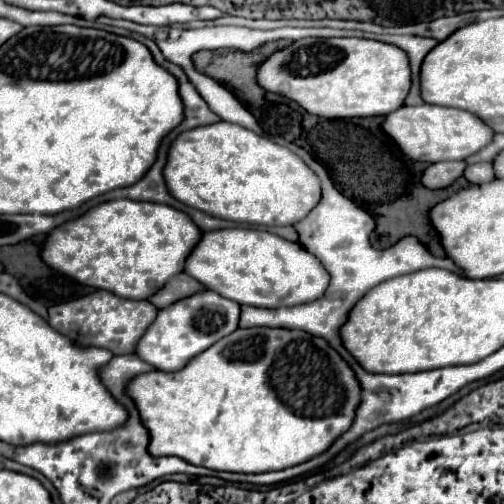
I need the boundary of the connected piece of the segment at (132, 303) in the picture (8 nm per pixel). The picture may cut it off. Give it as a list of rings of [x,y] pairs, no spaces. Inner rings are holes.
[[[95,291],[85,297],[49,307],[49,325],[55,331],[69,337],[75,345],[111,349],[113,355],[133,353],[137,341],[143,337],[145,329],[153,323],[155,317],[157,307],[153,307],[149,301],[123,299],[109,291]]]

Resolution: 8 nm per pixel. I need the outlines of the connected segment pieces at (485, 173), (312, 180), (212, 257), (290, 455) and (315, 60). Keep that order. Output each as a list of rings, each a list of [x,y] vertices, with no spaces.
[[[475,163],[467,165],[463,171],[463,177],[471,183],[489,183],[495,179],[493,175],[493,165],[491,163]]]
[[[227,121],[183,131],[169,147],[163,177],[169,193],[187,207],[205,211],[211,217],[247,225],[293,225],[301,221],[321,197],[317,175],[309,171],[309,167],[293,151]]]
[[[243,227],[205,231],[187,255],[183,273],[239,305],[269,309],[309,303],[321,297],[329,285],[329,275],[319,259],[309,255],[299,243],[285,241],[269,231]]]
[[[253,327],[253,329],[237,329],[225,339],[219,339],[203,351],[201,355],[195,355],[189,365],[185,365],[181,371],[165,373],[165,371],[147,371],[131,379],[125,387],[125,393],[135,401],[141,423],[147,427],[149,433],[149,451],[157,451],[151,455],[175,455],[185,459],[191,465],[201,465],[215,471],[235,471],[235,473],[265,473],[265,471],[279,471],[293,465],[299,465],[303,461],[309,461],[313,455],[319,455],[341,435],[349,429],[349,423],[353,423],[353,415],[357,409],[357,401],[361,401],[361,385],[357,383],[351,367],[325,343],[325,339],[317,339],[313,335],[307,335],[305,331],[289,331],[289,329],[269,329],[269,327]]]
[[[299,39],[273,55],[257,69],[257,83],[275,95],[283,95],[307,113],[323,119],[351,119],[389,115],[403,105],[411,89],[411,71],[405,51],[371,39]]]

